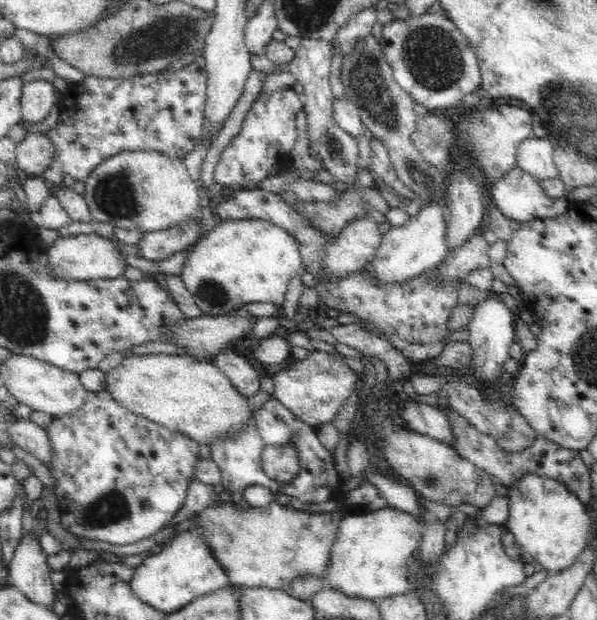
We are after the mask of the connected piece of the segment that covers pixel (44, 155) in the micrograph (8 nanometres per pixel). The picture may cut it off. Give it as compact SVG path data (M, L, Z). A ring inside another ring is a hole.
M29 132L16 146L16 167L25 171L29 177L42 177L50 165L55 151L47 134Z

